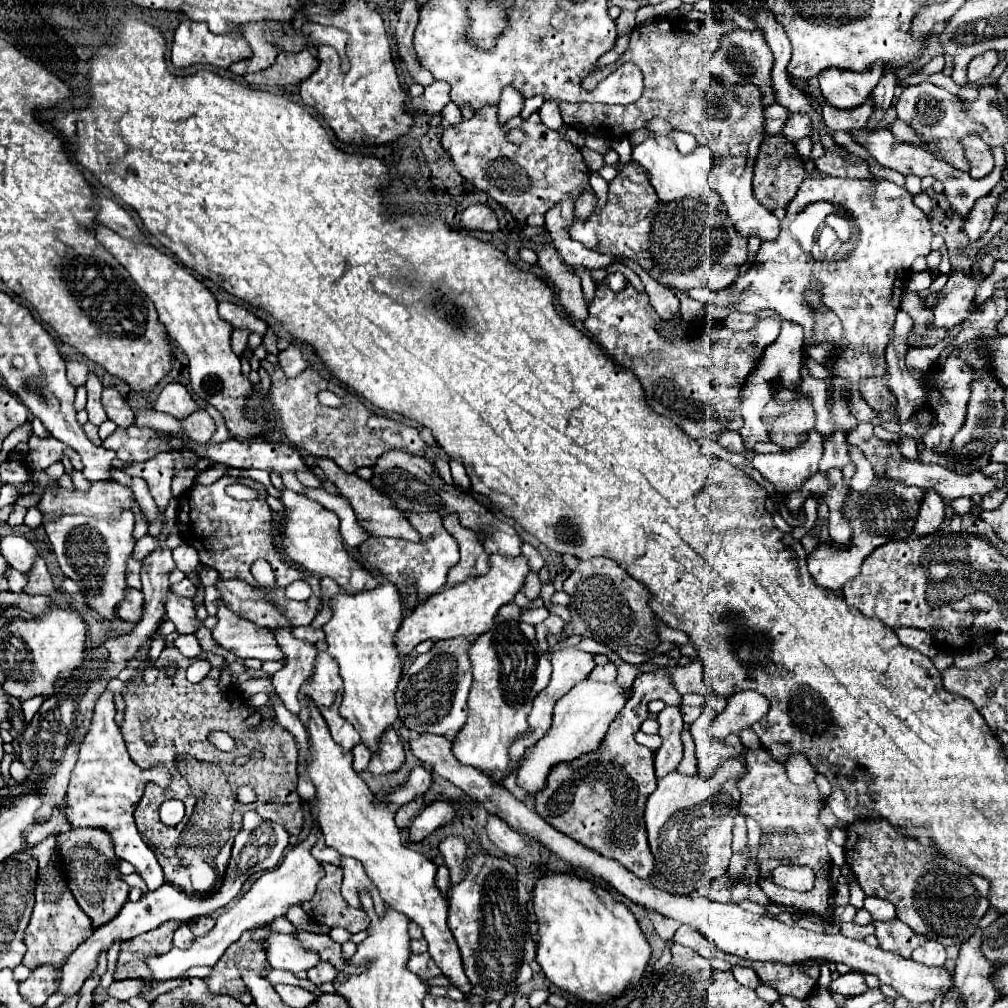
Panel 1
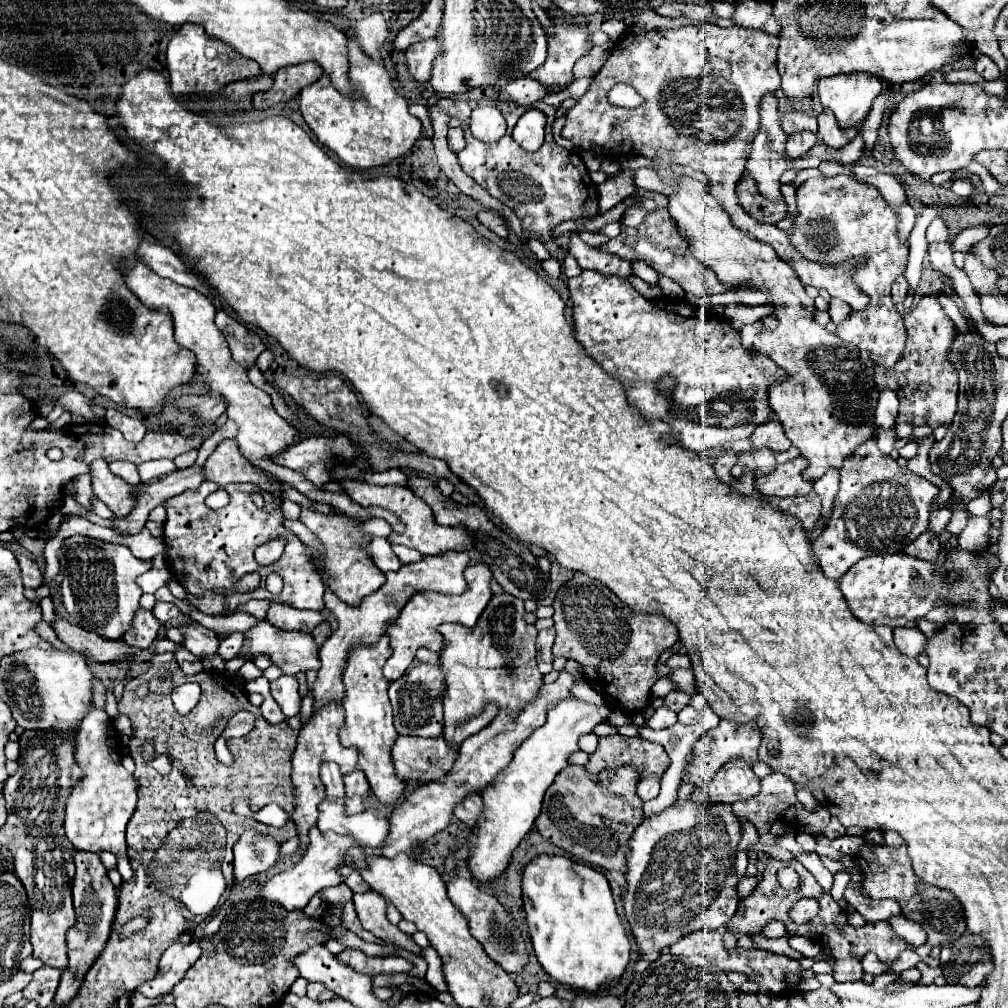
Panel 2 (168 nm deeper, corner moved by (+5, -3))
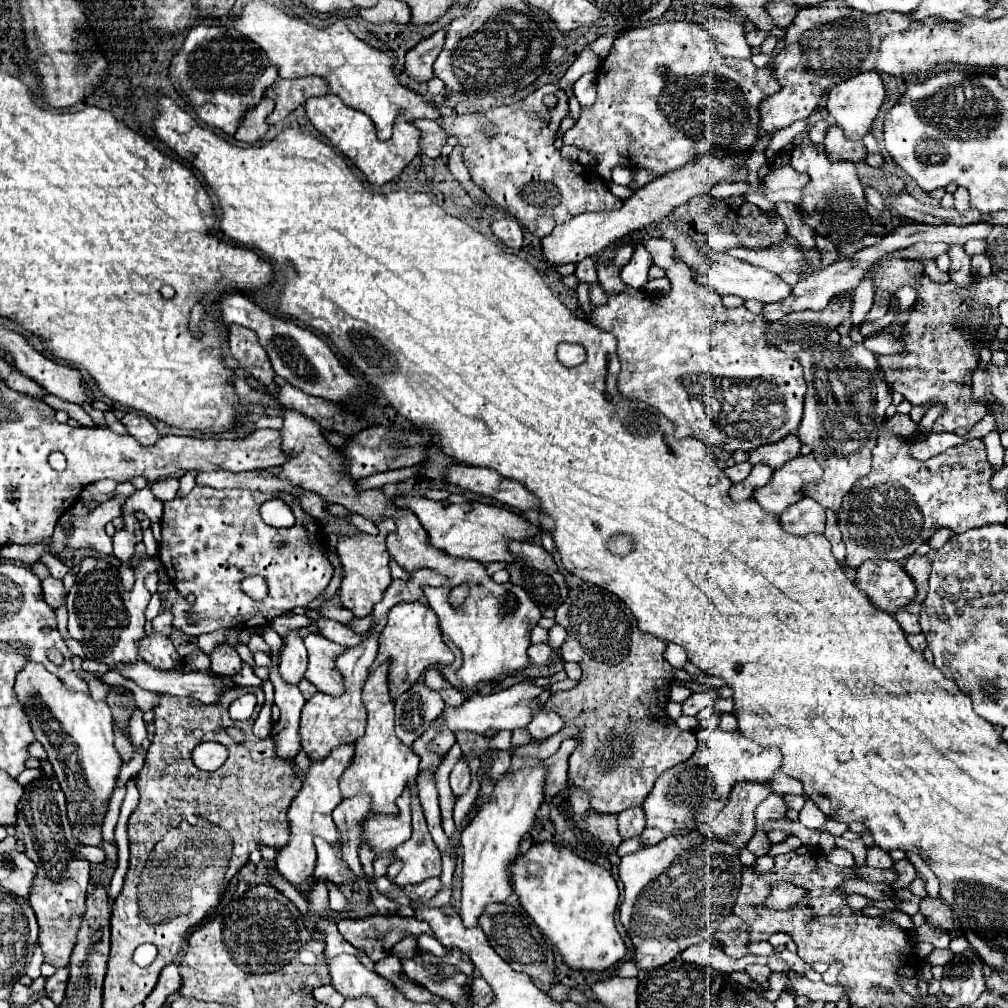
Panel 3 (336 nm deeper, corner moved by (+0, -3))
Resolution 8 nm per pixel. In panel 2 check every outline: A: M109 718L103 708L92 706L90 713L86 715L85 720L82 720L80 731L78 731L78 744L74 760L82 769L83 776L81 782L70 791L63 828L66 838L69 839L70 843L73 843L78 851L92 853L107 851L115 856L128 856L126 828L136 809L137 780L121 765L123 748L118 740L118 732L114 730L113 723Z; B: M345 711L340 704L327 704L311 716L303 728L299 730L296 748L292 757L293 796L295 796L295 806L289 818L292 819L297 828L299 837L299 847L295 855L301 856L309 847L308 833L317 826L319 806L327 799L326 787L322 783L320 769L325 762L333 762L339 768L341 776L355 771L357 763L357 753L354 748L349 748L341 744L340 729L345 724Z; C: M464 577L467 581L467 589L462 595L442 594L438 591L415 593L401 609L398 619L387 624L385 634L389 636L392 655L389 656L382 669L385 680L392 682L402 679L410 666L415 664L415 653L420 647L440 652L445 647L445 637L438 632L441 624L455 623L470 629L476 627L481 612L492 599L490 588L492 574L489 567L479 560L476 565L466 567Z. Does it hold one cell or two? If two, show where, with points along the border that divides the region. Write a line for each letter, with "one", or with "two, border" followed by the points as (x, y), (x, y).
A: one
B: one
C: one

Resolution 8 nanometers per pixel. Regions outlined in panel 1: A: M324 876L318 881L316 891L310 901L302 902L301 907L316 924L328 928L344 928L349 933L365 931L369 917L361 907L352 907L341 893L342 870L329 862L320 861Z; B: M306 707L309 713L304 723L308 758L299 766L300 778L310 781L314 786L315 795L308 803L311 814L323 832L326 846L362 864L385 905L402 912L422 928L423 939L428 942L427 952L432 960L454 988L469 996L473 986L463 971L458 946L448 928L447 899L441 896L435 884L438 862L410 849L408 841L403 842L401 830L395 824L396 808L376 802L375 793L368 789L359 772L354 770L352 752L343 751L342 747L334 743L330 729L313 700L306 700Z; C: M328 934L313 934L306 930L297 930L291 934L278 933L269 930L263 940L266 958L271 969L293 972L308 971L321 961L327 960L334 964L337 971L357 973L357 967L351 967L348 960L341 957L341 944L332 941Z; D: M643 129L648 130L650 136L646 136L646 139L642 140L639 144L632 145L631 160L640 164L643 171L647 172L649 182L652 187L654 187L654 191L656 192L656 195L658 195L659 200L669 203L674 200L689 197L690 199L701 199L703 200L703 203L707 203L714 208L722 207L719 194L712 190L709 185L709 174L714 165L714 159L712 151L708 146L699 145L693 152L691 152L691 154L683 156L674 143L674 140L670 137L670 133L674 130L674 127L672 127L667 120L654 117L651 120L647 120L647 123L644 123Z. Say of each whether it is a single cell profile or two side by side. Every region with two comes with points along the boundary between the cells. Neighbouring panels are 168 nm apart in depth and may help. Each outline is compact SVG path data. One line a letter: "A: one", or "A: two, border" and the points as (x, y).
A: one
B: one
C: two, border (293, 933), (292, 935), (306, 949), (313, 950), (321, 960)
D: one

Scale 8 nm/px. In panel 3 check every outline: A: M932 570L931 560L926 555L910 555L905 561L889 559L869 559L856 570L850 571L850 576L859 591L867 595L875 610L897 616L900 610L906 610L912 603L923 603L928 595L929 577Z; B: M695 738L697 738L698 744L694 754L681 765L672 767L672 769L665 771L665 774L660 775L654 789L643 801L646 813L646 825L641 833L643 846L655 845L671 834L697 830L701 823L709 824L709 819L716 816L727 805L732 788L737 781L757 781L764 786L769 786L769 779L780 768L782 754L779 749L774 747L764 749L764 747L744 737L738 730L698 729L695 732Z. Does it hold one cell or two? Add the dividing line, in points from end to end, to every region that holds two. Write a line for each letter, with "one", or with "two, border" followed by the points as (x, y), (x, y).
A: two, border (904, 561), (902, 567), (915, 584), (916, 593), (913, 602)
B: one

